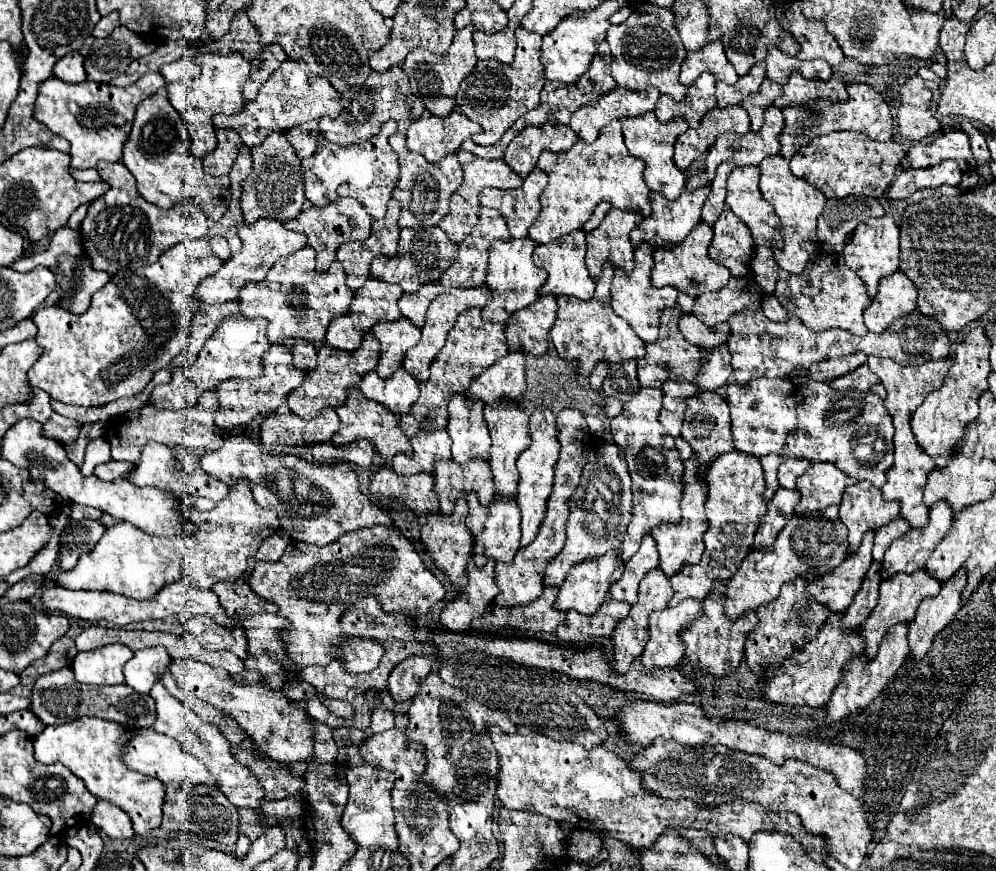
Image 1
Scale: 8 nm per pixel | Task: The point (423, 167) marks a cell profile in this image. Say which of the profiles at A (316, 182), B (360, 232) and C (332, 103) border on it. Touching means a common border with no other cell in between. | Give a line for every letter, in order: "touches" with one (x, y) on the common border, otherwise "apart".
A: touches (397, 162)
B: apart
C: apart

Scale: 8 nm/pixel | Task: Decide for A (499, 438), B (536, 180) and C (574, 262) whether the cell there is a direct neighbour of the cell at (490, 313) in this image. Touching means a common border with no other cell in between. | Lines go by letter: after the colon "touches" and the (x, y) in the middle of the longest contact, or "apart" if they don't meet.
A: apart
B: touches (519, 238)
C: touches (539, 268)

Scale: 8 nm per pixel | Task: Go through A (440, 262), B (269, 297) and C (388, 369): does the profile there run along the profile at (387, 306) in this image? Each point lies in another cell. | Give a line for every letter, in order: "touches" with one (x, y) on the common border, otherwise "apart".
A: touches (388, 283)
B: touches (338, 316)
C: touches (385, 320)

